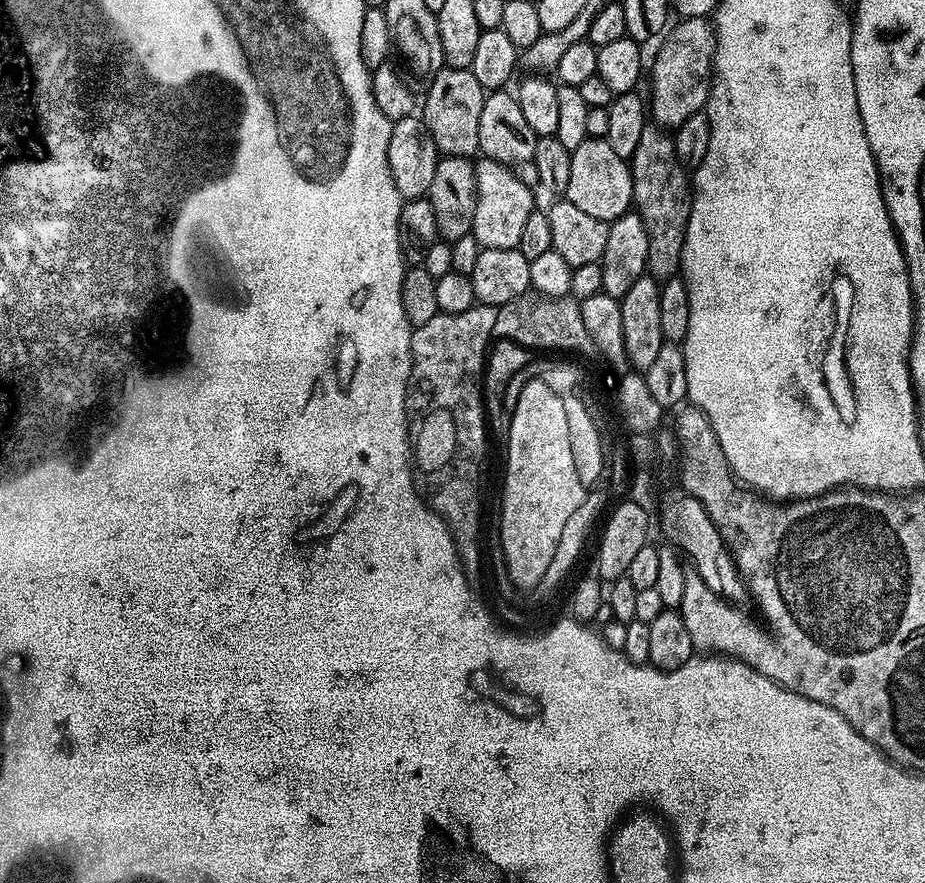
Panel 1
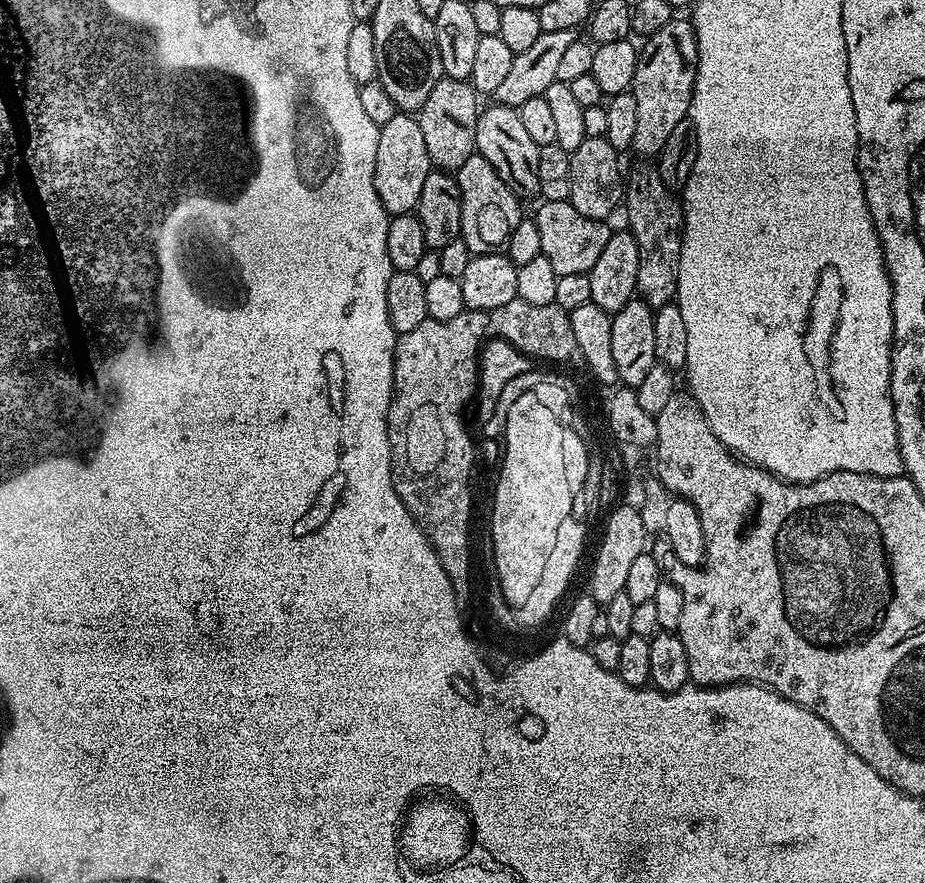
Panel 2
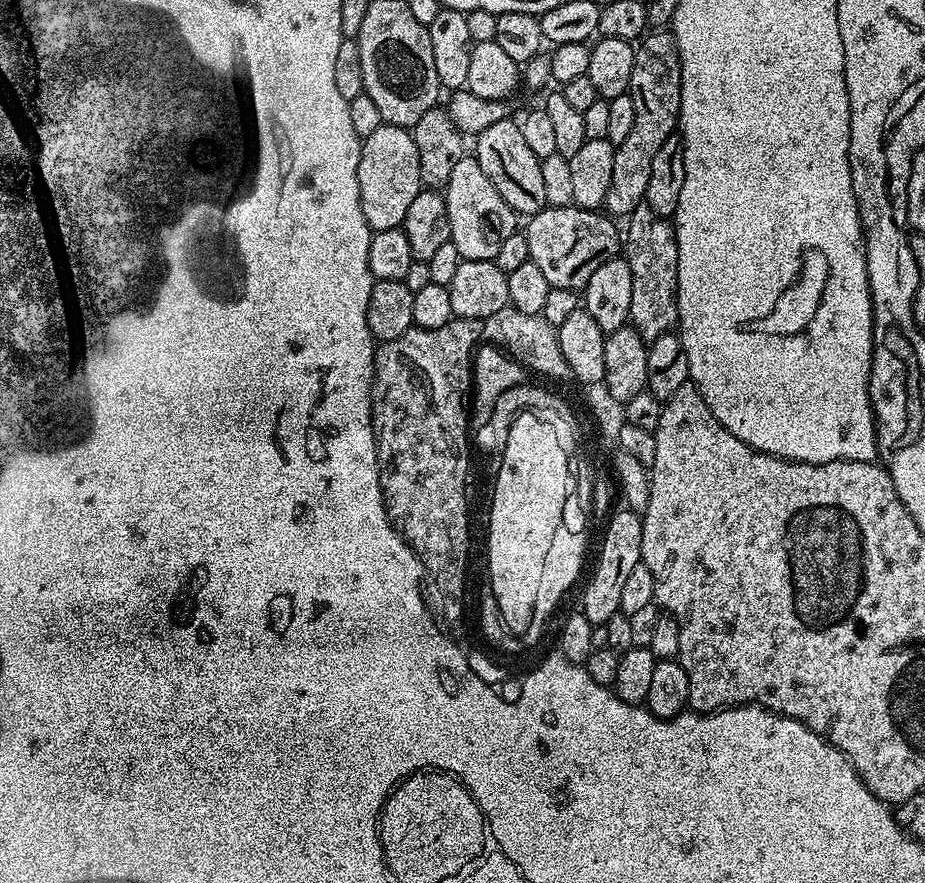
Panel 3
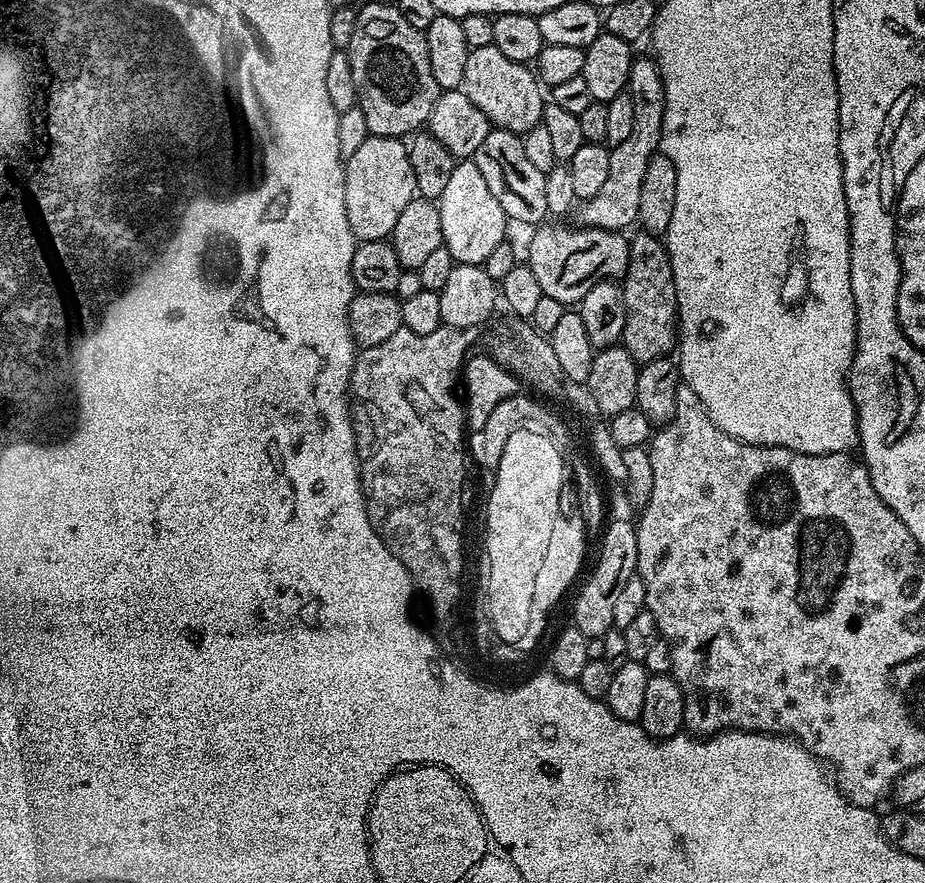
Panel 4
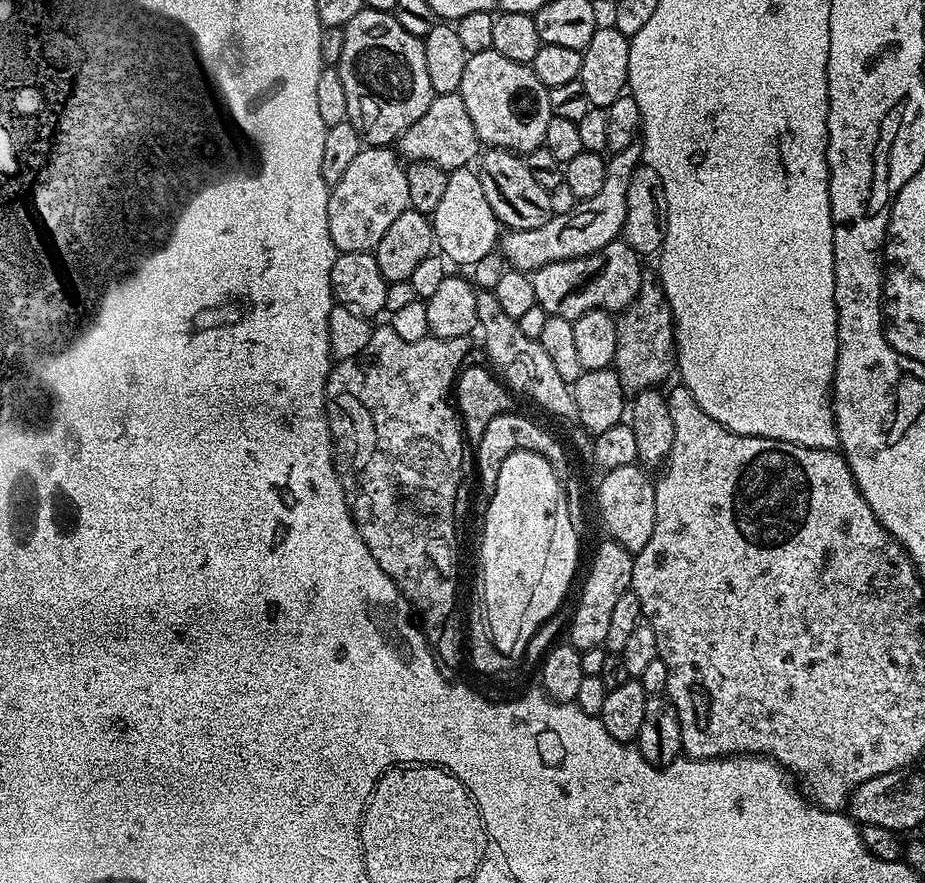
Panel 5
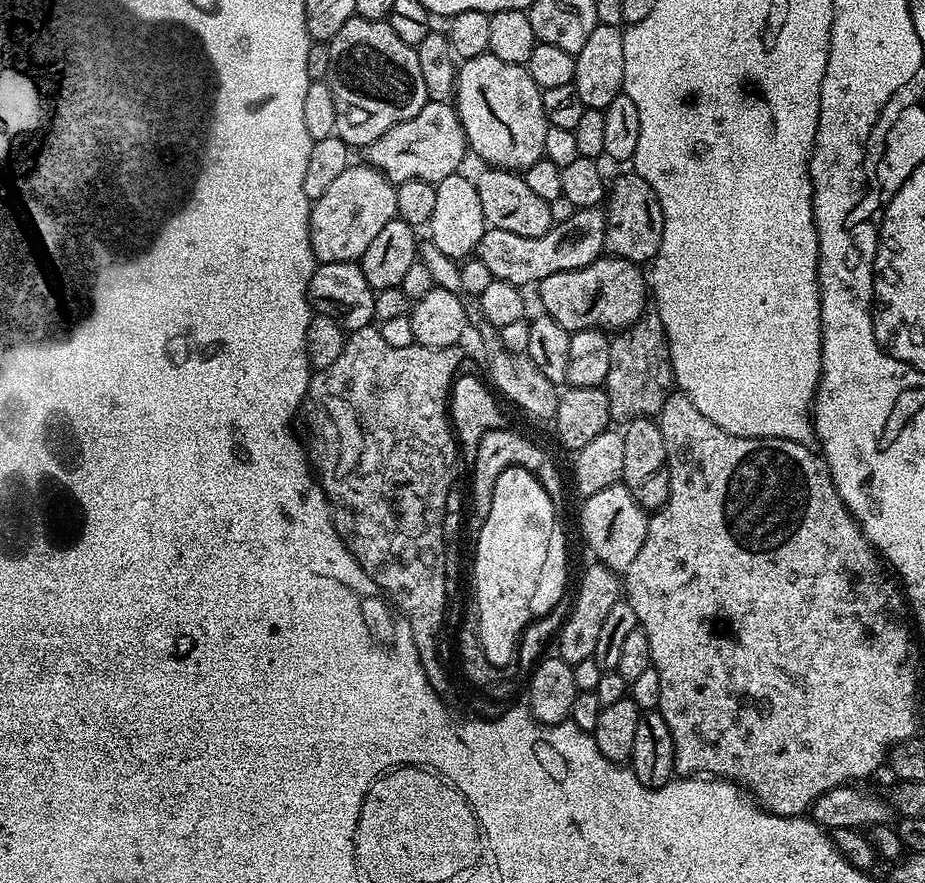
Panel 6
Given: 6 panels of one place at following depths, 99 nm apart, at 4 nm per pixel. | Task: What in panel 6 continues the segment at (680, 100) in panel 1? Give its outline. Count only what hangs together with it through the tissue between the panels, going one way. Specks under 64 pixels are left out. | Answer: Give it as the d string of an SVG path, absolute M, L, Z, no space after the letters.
M599 207L579 209L566 222L555 223L550 231L538 238L510 234L510 230L489 227L482 234L474 256L490 270L492 279L510 282L519 288L539 284L551 274L581 269L599 259L604 252L607 215Z

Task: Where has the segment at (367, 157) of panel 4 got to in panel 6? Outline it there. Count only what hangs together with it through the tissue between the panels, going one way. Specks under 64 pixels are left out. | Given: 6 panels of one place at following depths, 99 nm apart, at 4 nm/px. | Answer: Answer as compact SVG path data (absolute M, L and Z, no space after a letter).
M353 163L312 204L310 242L320 264L356 262L386 222L397 219L396 184L367 163Z

